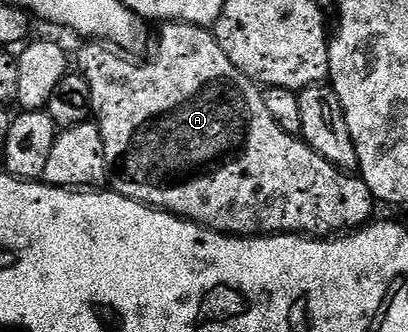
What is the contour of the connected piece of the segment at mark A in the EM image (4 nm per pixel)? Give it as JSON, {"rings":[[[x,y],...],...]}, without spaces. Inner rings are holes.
{"rings":[[[169,22],[161,25],[160,30],[160,43],[156,46],[156,55],[153,56],[149,62],[131,62],[131,57],[125,56],[123,53],[117,52],[111,45],[105,44],[99,40],[88,40],[83,43],[84,47],[80,50],[80,55],[75,55],[74,62],[78,65],[78,72],[86,80],[86,84],[90,84],[90,96],[92,97],[92,112],[96,127],[102,132],[102,144],[106,152],[106,164],[108,165],[108,180],[107,185],[111,187],[115,193],[120,194],[123,198],[129,198],[135,202],[140,202],[143,206],[153,206],[155,210],[164,210],[168,214],[175,214],[178,218],[187,218],[189,222],[197,222],[198,225],[206,227],[208,230],[216,230],[220,234],[230,234],[233,236],[263,236],[265,234],[299,234],[301,236],[336,236],[341,232],[351,232],[367,223],[373,217],[372,206],[374,207],[374,199],[370,188],[364,183],[363,178],[357,176],[352,172],[345,172],[339,170],[334,164],[330,164],[330,160],[323,158],[318,152],[314,152],[314,148],[310,148],[308,143],[304,141],[303,137],[287,134],[282,132],[282,128],[278,128],[278,124],[274,124],[274,116],[270,116],[269,110],[264,103],[264,95],[261,87],[247,78],[246,75],[239,71],[238,68],[230,62],[226,56],[226,52],[219,46],[211,29],[202,26],[192,26],[188,22]]]}

